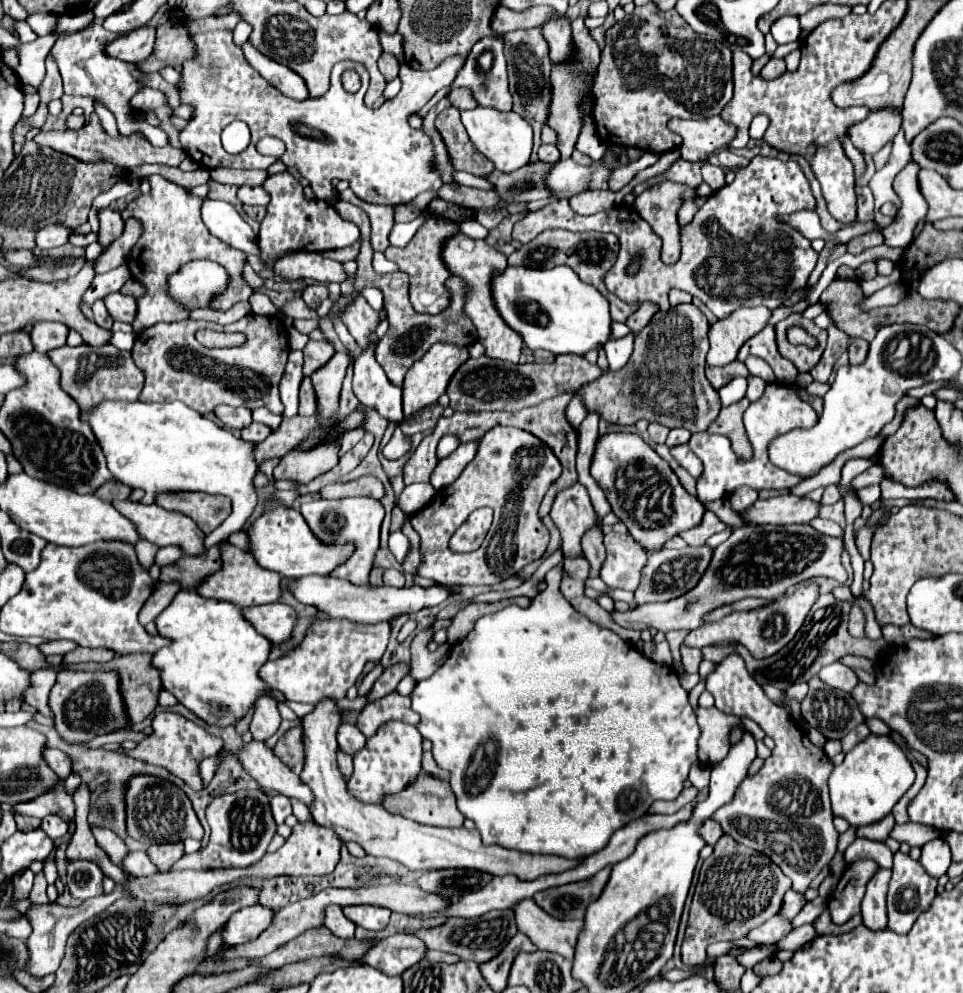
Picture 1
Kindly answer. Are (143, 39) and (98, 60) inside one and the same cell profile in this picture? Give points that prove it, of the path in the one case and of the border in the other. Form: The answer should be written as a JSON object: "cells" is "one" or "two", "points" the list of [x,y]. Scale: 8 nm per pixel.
{"cells":"two","points":[[131,32],[129,35],[114,39],[106,47],[106,53],[110,57],[118,58],[125,62],[137,63]]}

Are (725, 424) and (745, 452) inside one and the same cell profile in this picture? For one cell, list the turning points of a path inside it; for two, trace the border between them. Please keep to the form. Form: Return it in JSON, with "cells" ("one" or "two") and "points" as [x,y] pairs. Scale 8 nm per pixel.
{"cells":"one","points":[[738,430]]}

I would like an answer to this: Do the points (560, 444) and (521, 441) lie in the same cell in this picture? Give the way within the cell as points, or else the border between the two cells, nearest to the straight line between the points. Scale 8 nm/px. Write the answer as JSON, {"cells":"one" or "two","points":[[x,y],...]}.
{"cells":"two","points":[[498,425],[513,427],[534,434],[545,442],[547,446],[550,446],[555,456],[559,459],[562,466],[561,475],[549,486],[543,498]]}

